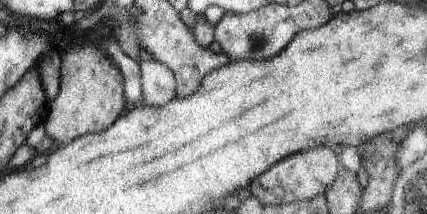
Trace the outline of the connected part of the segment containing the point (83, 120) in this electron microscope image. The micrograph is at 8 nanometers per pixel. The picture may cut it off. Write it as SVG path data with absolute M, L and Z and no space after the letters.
M89 42L77 44L71 48L68 47L67 50L63 49L58 56L60 58L58 90L55 97L49 101L48 112L42 122L45 134L51 138L53 146L57 147L65 146L82 134L101 132L109 128L119 118L119 114L125 107L121 74L97 44L89 44Z

